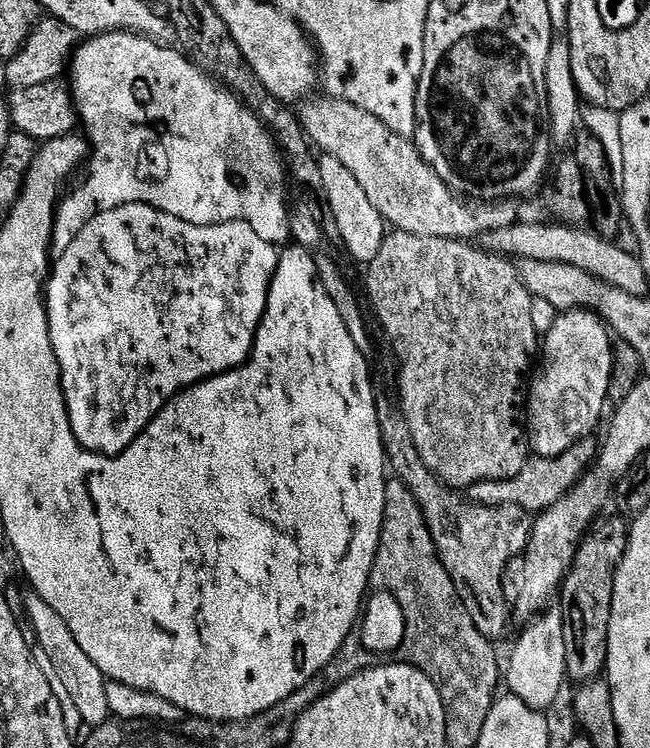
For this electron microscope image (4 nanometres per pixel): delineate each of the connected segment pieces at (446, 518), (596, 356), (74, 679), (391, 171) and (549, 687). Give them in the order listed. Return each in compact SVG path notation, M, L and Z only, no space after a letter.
M384 394L377 395L376 398L376 409L378 410L378 426L382 430L382 442L384 443L384 455L386 457L387 467L390 469L391 475L395 477L395 479L400 480L402 482L402 486L406 486L406 490L410 490L410 494L414 494L414 498L418 502L418 506L422 510L422 514L426 518L426 526L430 530L430 534L432 535L432 541L434 542L434 546L436 547L436 553L440 556L440 563L446 566L446 570L449 574L452 575L453 580L459 582L465 589L466 587L472 591L472 596L476 599L475 607L478 609L480 607L479 615L482 617L477 619L476 625L478 626L478 630L482 630L482 634L486 637L487 640L491 640L493 642L499 642L500 639L503 638L504 635L508 632L508 620L510 621L510 609L508 606L508 598L504 595L504 571L512 565L514 560L519 560L521 556L524 555L524 551L526 550L526 546L530 542L530 536L532 534L532 526L534 523L533 513L527 512L525 508L519 508L518 506L510 506L509 504L503 504L500 508L491 508L490 506L486 506L485 504L474 504L469 502L463 495L457 494L453 489L449 488L448 485L443 484L436 475L434 475L431 470L426 466L426 462L422 462L422 454L418 454L418 446L414 446L414 434L410 434L410 422L406 417L404 417L403 410L400 409L399 403L395 399L392 400L388 396L384 396Z
M577 310L557 315L554 330L550 330L550 334L542 340L544 369L541 372L539 369L531 377L530 391L526 396L526 431L531 451L536 456L557 456L570 450L570 446L574 446L579 440L593 435L592 431L604 412L604 404L609 403L613 343L608 325L596 313Z
M30 592L28 594L24 602L26 612L30 616L32 628L38 640L38 642L36 641L37 647L41 648L39 651L42 654L44 652L47 658L45 661L50 668L50 663L52 663L51 671L54 673L55 683L62 689L64 696L72 699L74 702L72 708L78 710L78 714L82 714L85 725L89 729L101 728L112 716L110 702L106 699L108 680L102 674L102 670L98 670L98 666L94 666L94 661L86 655L86 650L82 650L82 646L78 646L74 634L70 634L70 626L66 626L66 622L62 622L62 617L56 613L54 608L38 593Z
M327 94L321 97L299 105L300 124L323 155L338 158L358 178L385 225L406 234L468 242L490 230L502 230L502 226L517 223L515 203L496 202L489 206L484 202L469 202L434 174L409 137L394 134L390 126L378 122L366 110L358 110L358 106L350 106L350 102L333 100Z
M556 610L545 611L527 625L528 628L516 640L512 657L506 660L506 688L511 695L517 696L526 706L537 710L548 707L560 696L566 685L566 634L564 613Z

